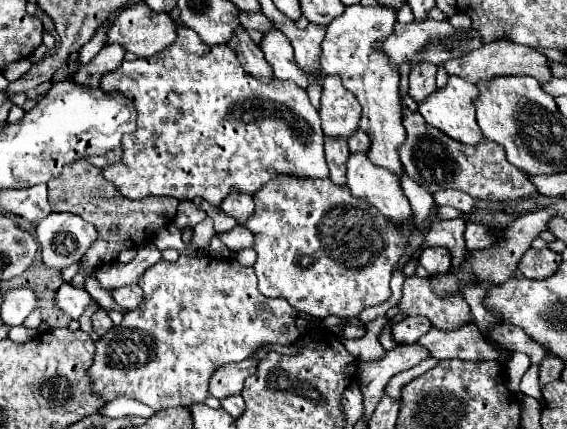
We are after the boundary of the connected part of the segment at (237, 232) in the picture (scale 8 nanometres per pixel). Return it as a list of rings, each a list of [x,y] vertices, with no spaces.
[[[238,224],[236,228],[232,228],[230,232],[226,232],[226,234],[218,234],[218,238],[220,238],[230,250],[234,250],[234,252],[252,246],[252,232],[250,232],[248,228],[244,228],[244,226],[240,226],[240,224]]]

